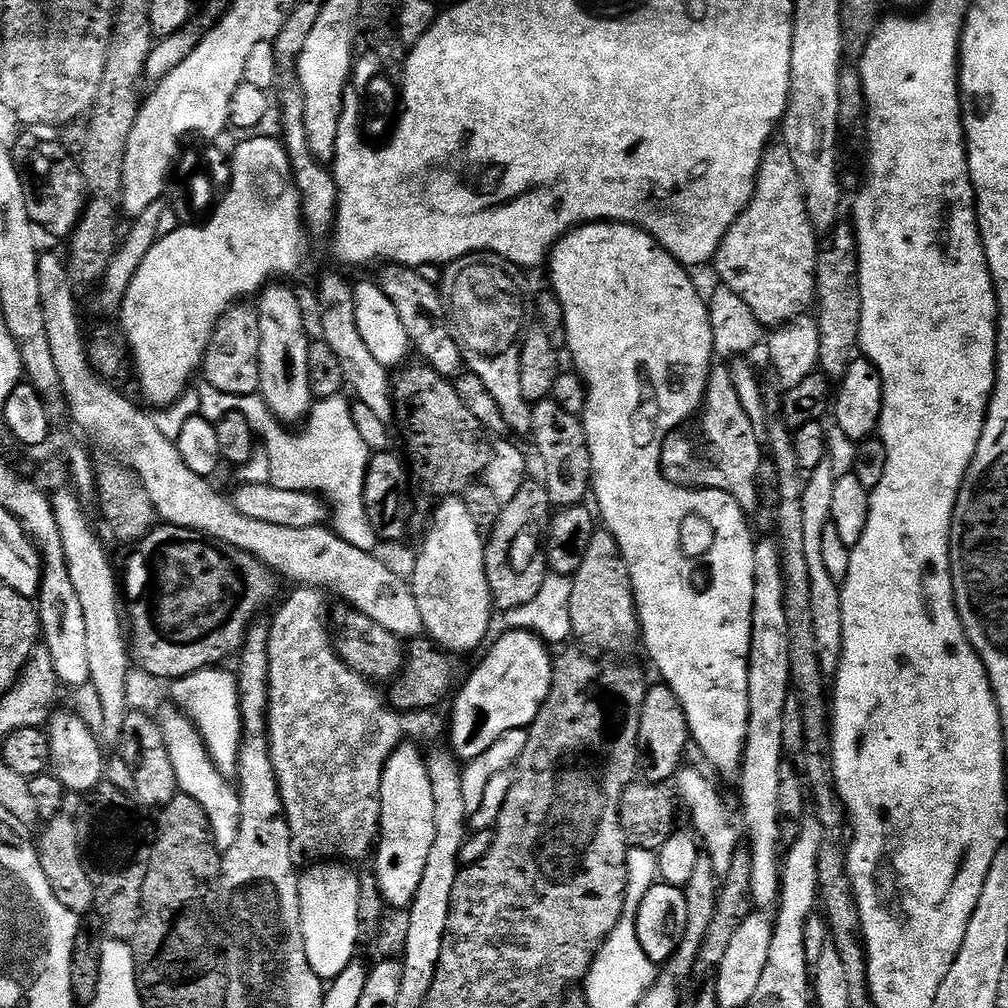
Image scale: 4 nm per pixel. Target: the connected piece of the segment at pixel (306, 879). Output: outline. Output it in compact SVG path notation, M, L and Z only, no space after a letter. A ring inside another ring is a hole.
M312 866L309 872L301 871L300 925L306 946L308 965L314 974L325 982L331 982L350 966L360 944L358 926L358 893L360 882L357 873L348 866Z

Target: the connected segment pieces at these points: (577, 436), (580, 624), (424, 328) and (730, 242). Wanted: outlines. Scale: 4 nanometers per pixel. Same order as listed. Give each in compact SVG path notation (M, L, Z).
M552 398L539 401L533 408L536 409L532 412L532 440L537 454L544 459L542 480L548 489L549 502L556 510L583 505L590 492L592 463L581 417L567 412Z
M595 531L577 572L571 577L568 604L571 635L582 640L583 649L602 652L620 652L631 648L639 635L638 617L632 599L631 584L623 561L619 558L617 543L606 531Z
M388 266L378 279L381 291L388 296L398 310L398 318L402 318L402 326L406 330L411 347L420 351L420 356L427 367L433 368L438 375L445 378L454 378L463 371L464 363L461 351L450 334L445 316L446 305L440 300L437 285L422 278L415 268L403 266Z
M783 142L773 143L764 151L760 169L756 175L756 189L746 210L736 219L716 251L714 265L720 275L719 283L729 288L746 304L754 318L765 329L776 328L779 324L791 325L799 316L813 307L816 299L816 258L817 237L810 231L804 211L804 187L794 170L794 158Z

